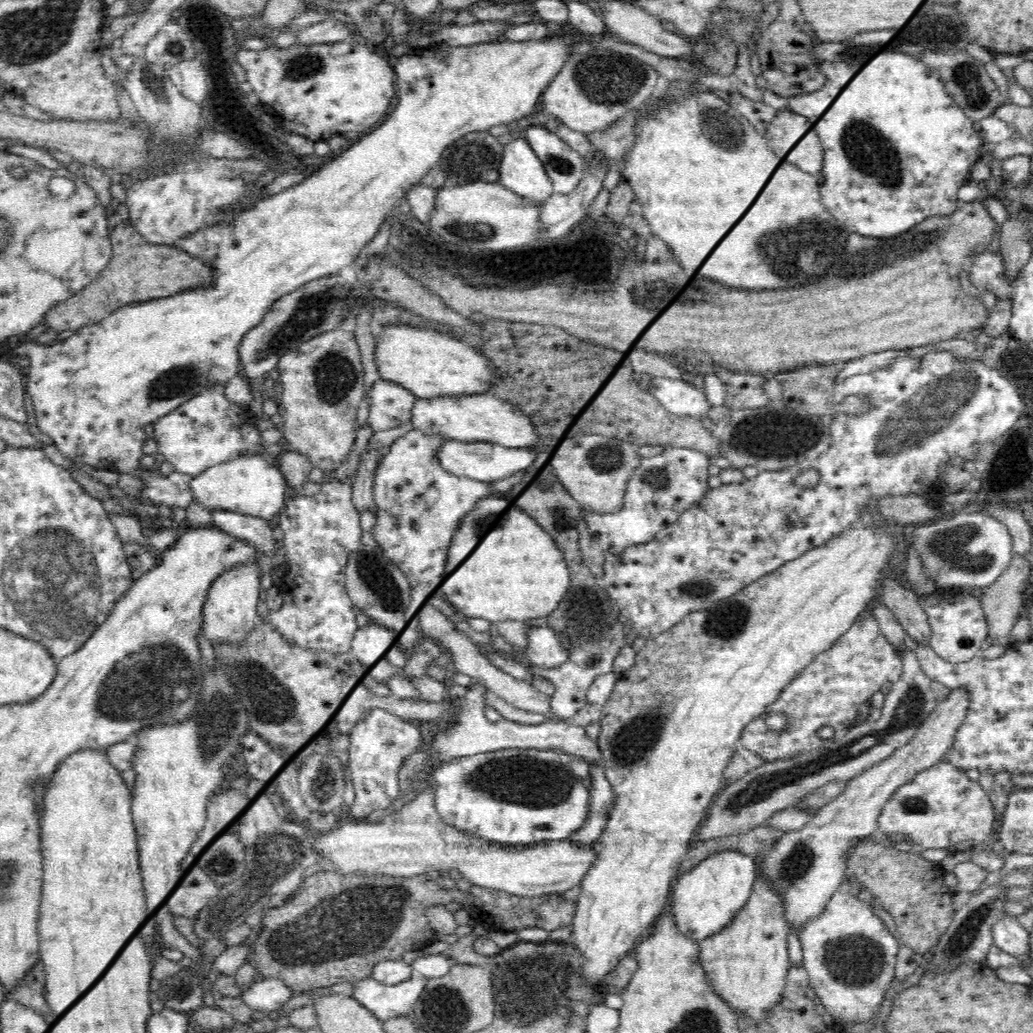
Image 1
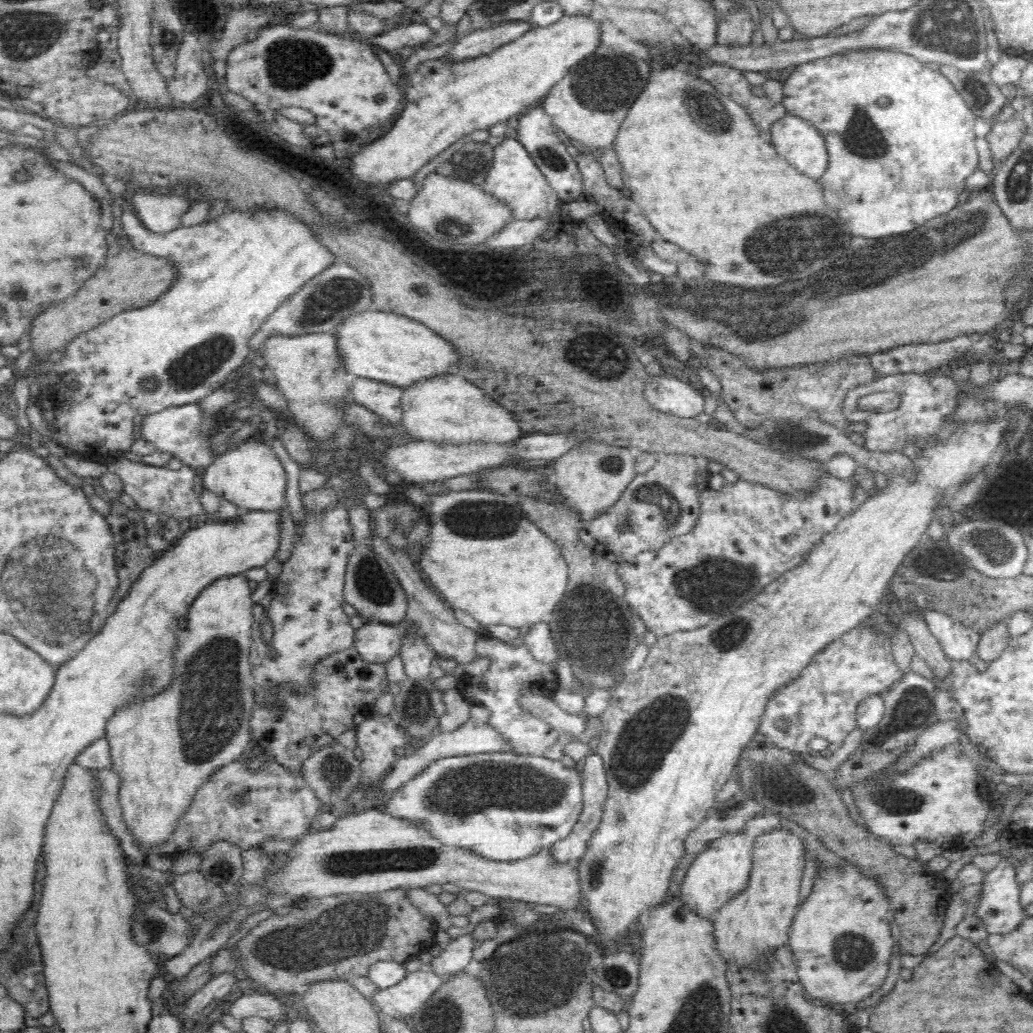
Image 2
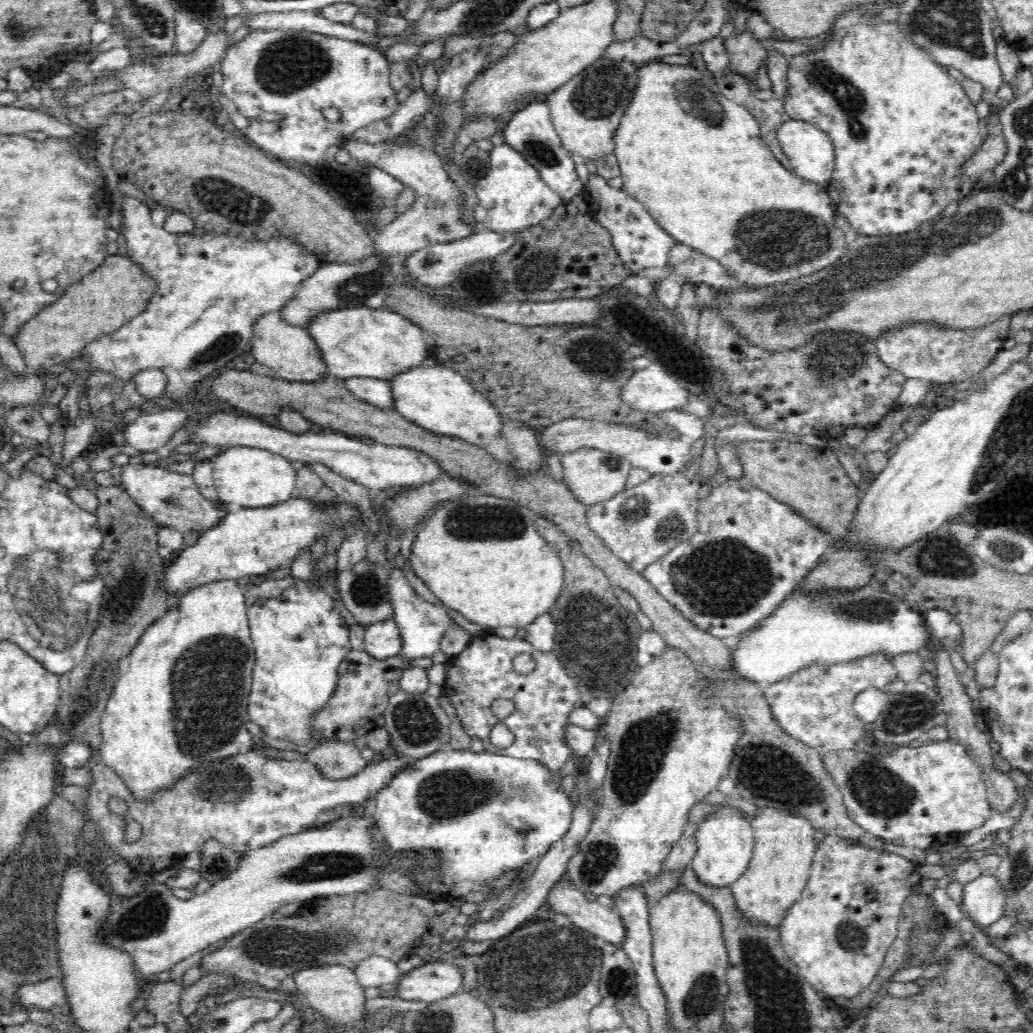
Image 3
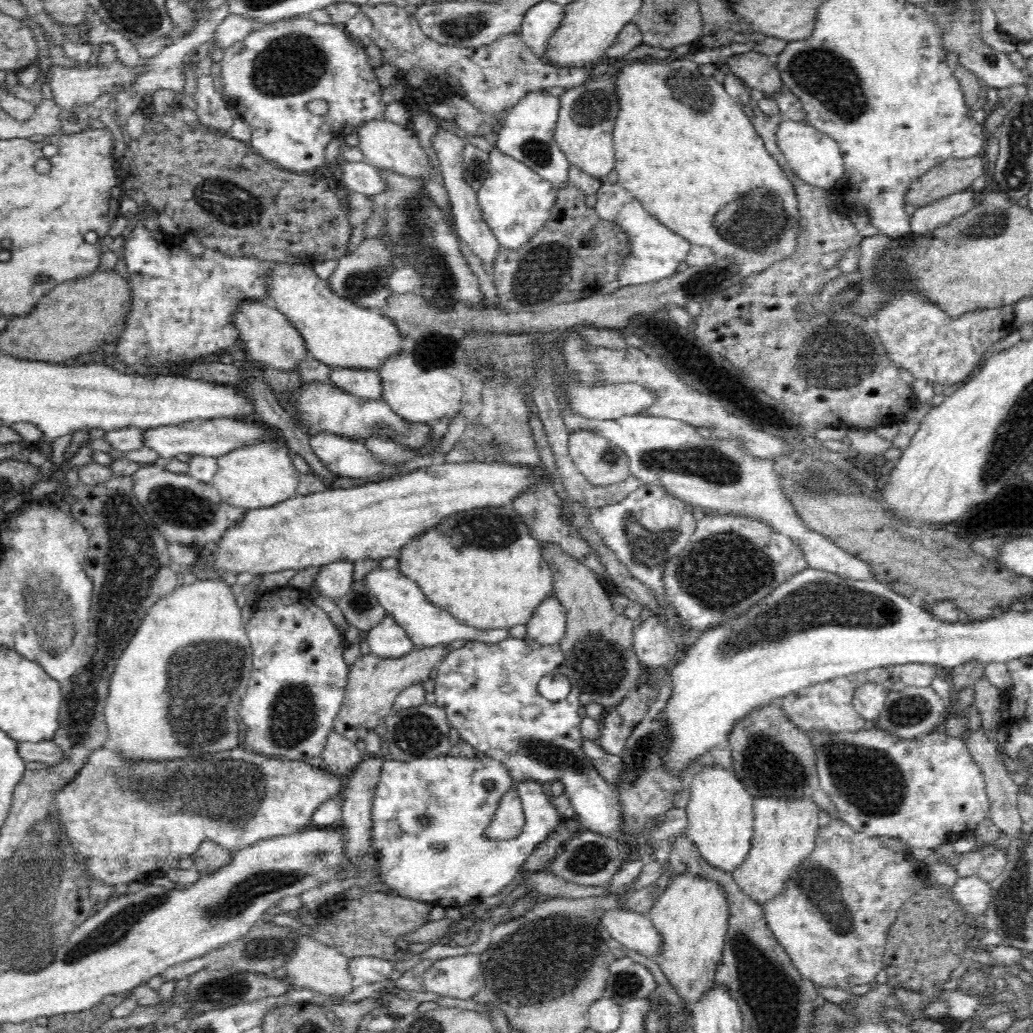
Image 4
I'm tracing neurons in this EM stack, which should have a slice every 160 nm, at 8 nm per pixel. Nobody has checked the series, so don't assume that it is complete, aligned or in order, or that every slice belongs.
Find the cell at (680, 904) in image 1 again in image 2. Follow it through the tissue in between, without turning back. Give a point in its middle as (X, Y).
(724, 870)

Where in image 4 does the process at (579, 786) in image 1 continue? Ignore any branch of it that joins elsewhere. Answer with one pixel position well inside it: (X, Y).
(443, 800)

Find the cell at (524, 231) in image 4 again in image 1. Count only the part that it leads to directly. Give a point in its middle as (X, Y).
(521, 172)

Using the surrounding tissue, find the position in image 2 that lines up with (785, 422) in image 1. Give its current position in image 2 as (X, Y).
(789, 426)

